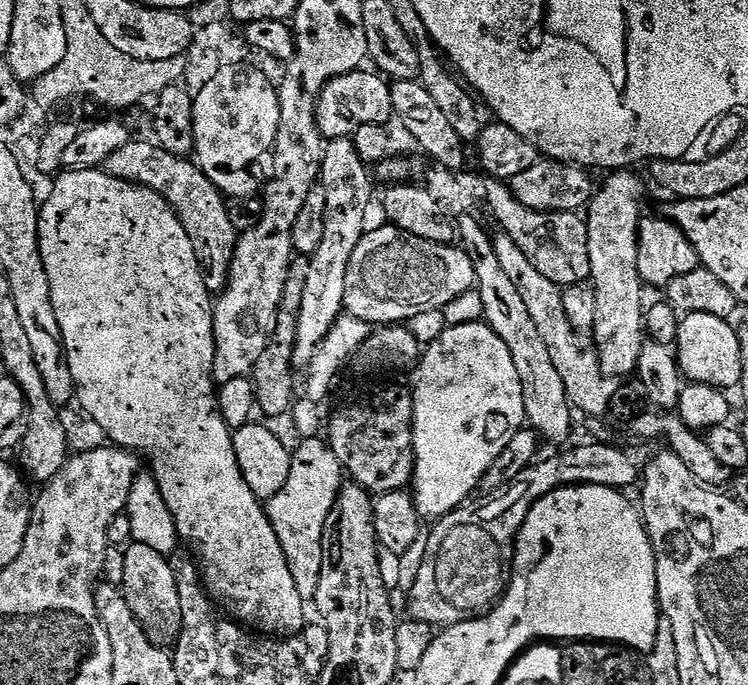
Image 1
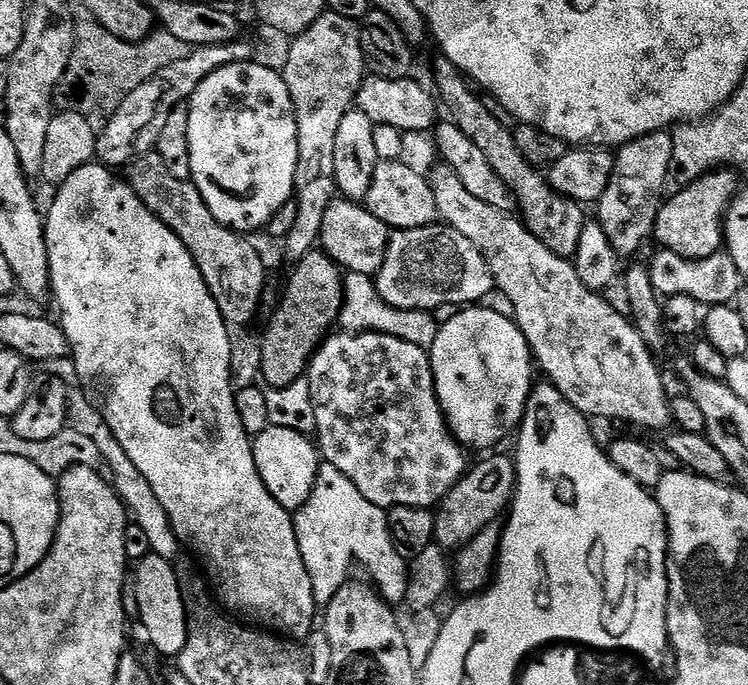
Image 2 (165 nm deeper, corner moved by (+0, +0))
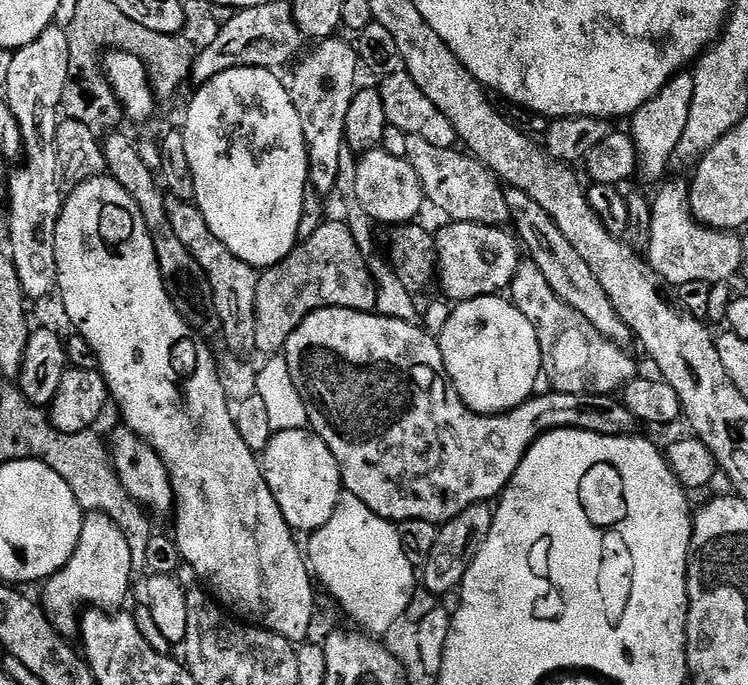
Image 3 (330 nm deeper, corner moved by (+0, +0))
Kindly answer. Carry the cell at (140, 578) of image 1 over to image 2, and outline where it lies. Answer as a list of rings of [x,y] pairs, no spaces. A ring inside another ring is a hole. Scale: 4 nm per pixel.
[[[145,554],[136,564],[136,577],[131,577],[130,592],[136,595],[136,612],[140,615],[140,624],[148,635],[148,640],[164,656],[179,657],[182,646],[186,644],[188,637],[188,617],[184,615],[184,603],[182,594],[178,590],[178,580],[173,565],[162,557],[153,554]]]

